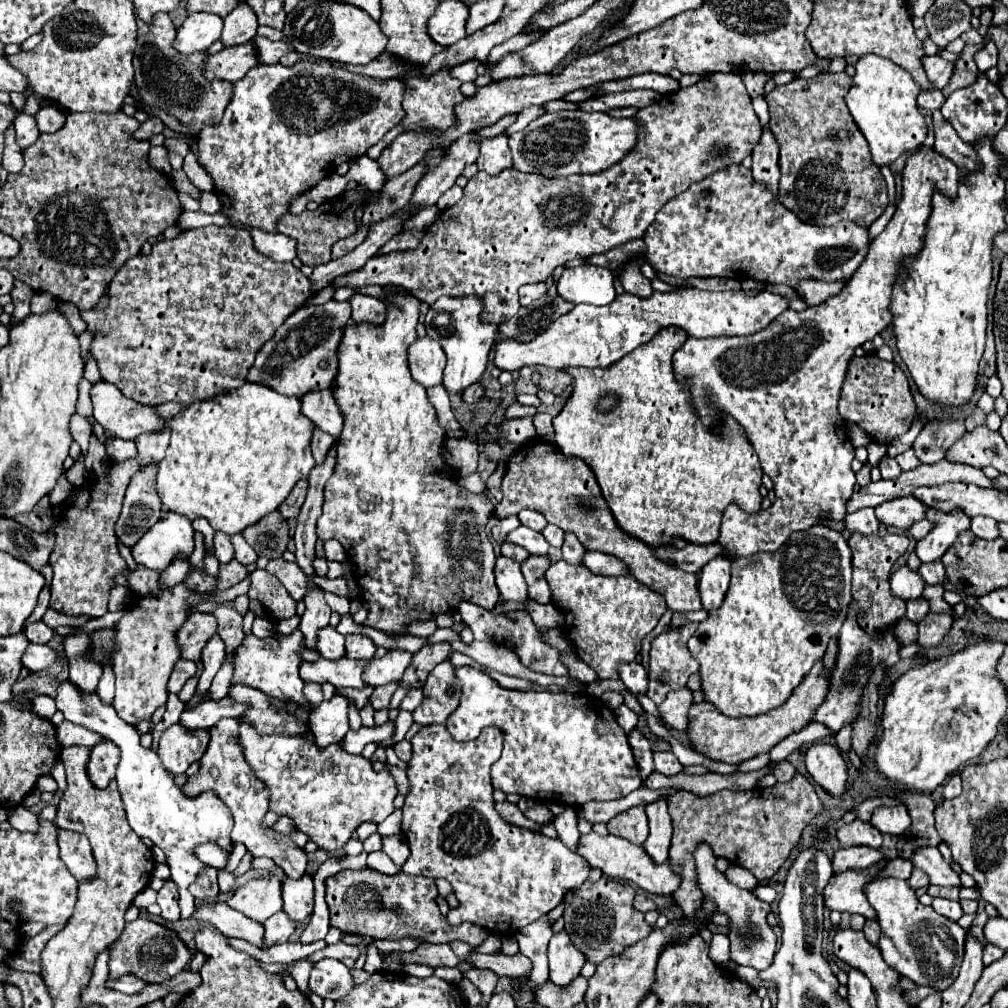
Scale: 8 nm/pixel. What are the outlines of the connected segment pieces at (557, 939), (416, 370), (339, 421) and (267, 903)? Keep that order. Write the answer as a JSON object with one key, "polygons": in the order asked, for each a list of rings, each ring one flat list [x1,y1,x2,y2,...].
{"polygons":[[[559,931,549,941,549,979,555,985,567,985,575,979,585,963,583,953,571,943,567,931]],[[429,337,417,339,409,347,409,369,423,387,429,389,441,385,445,369,445,353,441,345]],[[331,389,323,391,309,391,303,395,303,415,307,415,321,431,329,433,331,437,339,437,343,431,343,413,339,411]],[[269,875,269,877,249,881,249,883,241,885,227,903,233,909,247,915,249,919,263,923,271,915,275,915,283,905,283,901,281,901,281,879,275,875]]]}

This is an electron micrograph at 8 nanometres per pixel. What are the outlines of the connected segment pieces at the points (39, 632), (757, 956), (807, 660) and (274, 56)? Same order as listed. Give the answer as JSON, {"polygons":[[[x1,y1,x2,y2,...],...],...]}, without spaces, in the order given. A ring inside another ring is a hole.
{"polygons":[[[37,621,37,623,31,623,25,629,25,635,31,643,49,643,49,639,53,635,53,629,47,627,43,621]],[[699,843,699,847,693,853,695,865,697,865,697,881,701,893,715,901,717,909,729,917,729,941,731,941,731,961,737,965,749,965,757,971,763,971,771,965,775,949,777,949,777,937,767,923,767,915,771,913,769,903,757,899,751,891,745,891,737,885,733,885,723,871,717,869,717,855,711,851,709,843]],[[813,525,807,531,797,531,789,537,789,541,777,551,777,553,759,553,749,557,738,558,733,561,731,567,731,585,729,591,725,595,725,601,721,607,717,607,715,611,709,611,709,617,705,621,699,623,695,635,689,639,689,651,691,655,701,663,701,677,703,677,703,691,705,691,705,699,709,703,713,703,719,711,723,711,729,717,741,717,741,715,763,715,779,705,785,703,785,699,791,695,791,691,801,683,801,679,809,673,809,669,813,667,813,663,817,659,821,659,825,655,827,643,831,637,835,637,843,625,843,619,847,615,847,607,851,603,851,549,847,547,847,539,839,533,839,531,831,531,829,527,823,525]],[[255,37,255,47,257,47,257,57,261,63,279,63,279,59,283,55,287,55,287,51,295,51,295,47,291,47,287,41,269,41,265,37]]]}

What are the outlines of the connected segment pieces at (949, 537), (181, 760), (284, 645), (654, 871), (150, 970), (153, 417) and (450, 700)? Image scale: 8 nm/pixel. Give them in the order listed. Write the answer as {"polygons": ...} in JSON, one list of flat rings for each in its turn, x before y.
{"polygons":[[[927,507,925,517,933,523,933,529,921,541,917,541,915,547,923,563,939,559,961,531,970,529,971,519,967,519,963,511,949,511,943,515,943,511,931,511,931,507]],[[181,723,163,731,159,741,159,755,171,773,185,773,193,761,199,761,209,745,209,731,187,731]],[[297,629,289,635,283,633,275,633,269,637,255,637,253,633,245,635,243,643,239,645,239,651,235,651,235,655,231,655,231,659,235,659,235,671,233,671,233,679,231,679,231,687,237,683,255,687,267,695,273,695,277,699,293,699,297,703,301,703,305,709,313,709,313,705,303,697,303,679,299,679,299,667,303,663,301,653,307,649,305,645,305,635,301,635]],[[591,831,589,835,579,837,577,853,583,855,591,867,599,867,607,877,633,883,651,895,673,895,681,883,681,875,673,871,669,859,665,863,655,865,655,861,649,859,649,855,647,855,647,851,643,851,643,847,633,845,631,841,621,839,621,837,613,837,613,835,601,837]],[[139,917,133,923,127,923,123,935,109,947,109,979,119,979,129,973,147,983,165,983,179,975,189,965,189,961,191,951,173,929,167,929,157,921]],[[99,381,91,389,95,421,105,421,105,431,113,437,135,439,141,433,159,431,165,421,157,417,155,407,127,399,115,385]],[[443,661,431,671,431,675,427,675,423,695,425,699,421,707,413,711,415,723,421,725,445,723,449,713,459,705,459,681,455,679,449,661]]]}

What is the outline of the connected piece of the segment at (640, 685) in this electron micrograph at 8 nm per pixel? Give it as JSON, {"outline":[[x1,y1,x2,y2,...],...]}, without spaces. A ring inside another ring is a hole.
{"outline":[[625,663,623,667,619,667,619,677,621,681,627,685,629,691,633,691,635,695,645,695,647,693,647,683,649,683,649,675,647,669,641,663]]}

